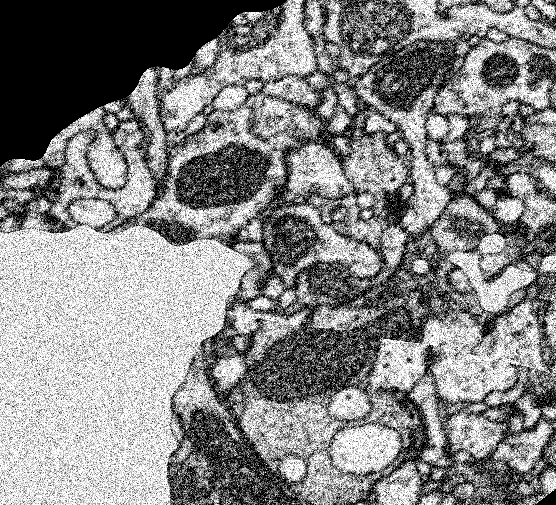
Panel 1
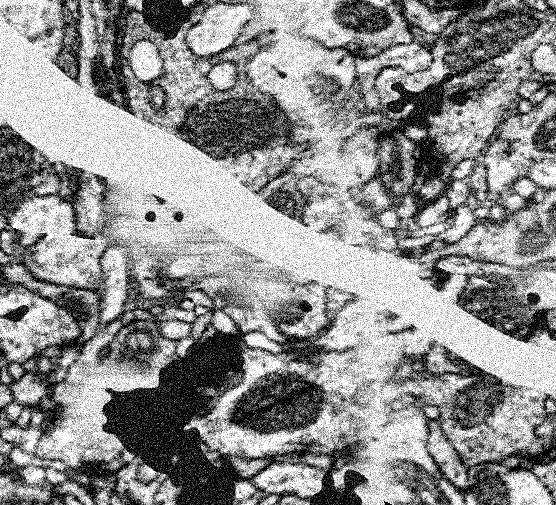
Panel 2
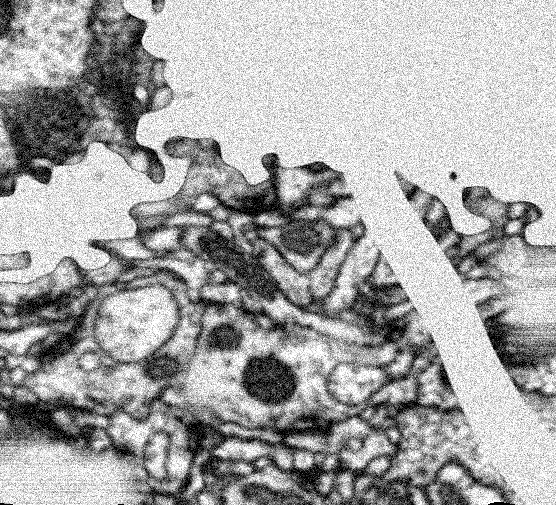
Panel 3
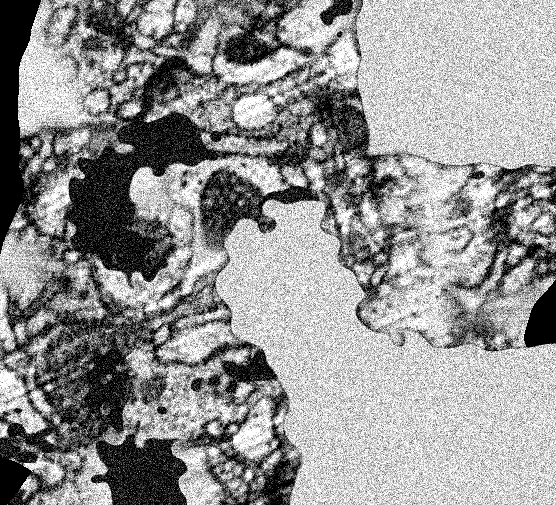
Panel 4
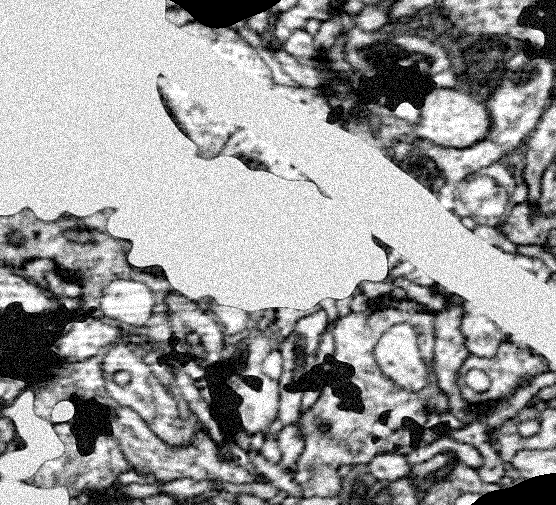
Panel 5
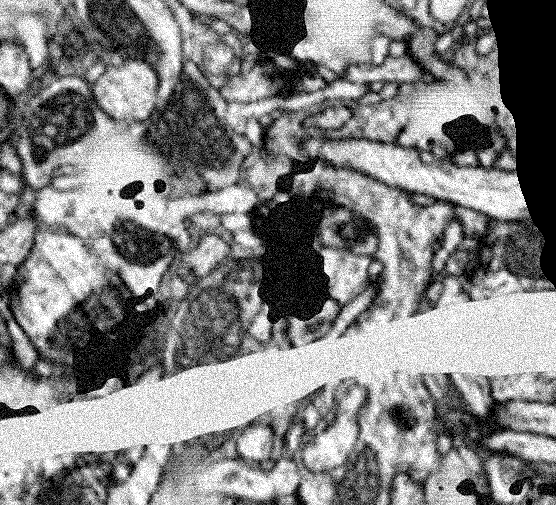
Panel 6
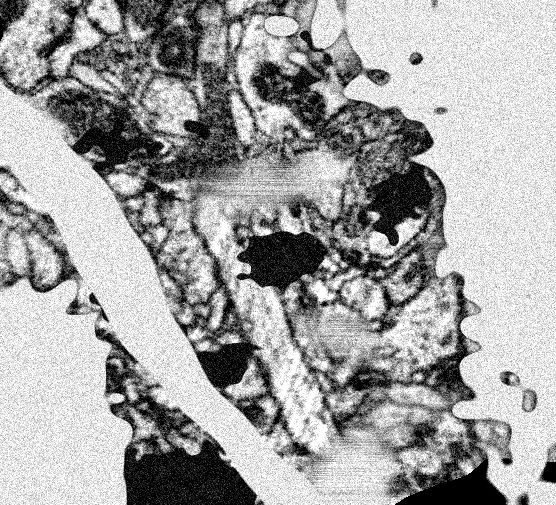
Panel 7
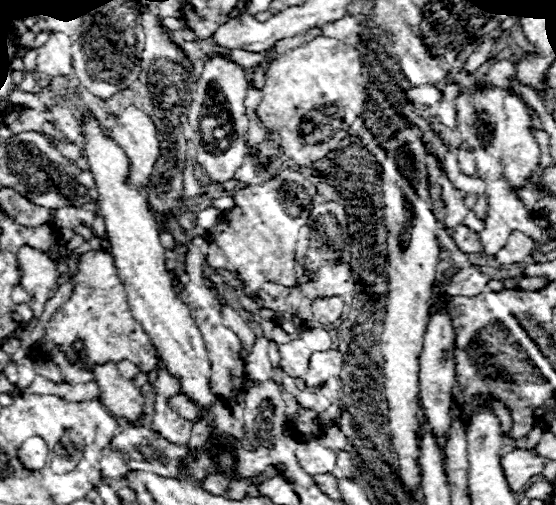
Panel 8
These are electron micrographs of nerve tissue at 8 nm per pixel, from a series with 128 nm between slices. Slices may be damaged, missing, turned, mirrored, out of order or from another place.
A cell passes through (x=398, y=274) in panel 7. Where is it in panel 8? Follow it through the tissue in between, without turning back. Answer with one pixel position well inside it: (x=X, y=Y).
(x=325, y=366)

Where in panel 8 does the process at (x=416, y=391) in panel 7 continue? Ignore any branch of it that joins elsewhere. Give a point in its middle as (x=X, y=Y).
(x=315, y=460)

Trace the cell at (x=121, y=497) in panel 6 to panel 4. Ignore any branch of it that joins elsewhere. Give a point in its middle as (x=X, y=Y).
(x=190, y=346)

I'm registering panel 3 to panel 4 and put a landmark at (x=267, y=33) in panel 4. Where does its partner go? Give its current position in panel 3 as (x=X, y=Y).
(x=129, y=124)

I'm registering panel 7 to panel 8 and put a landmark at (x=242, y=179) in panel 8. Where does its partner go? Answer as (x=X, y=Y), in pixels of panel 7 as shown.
(x=291, y=124)

